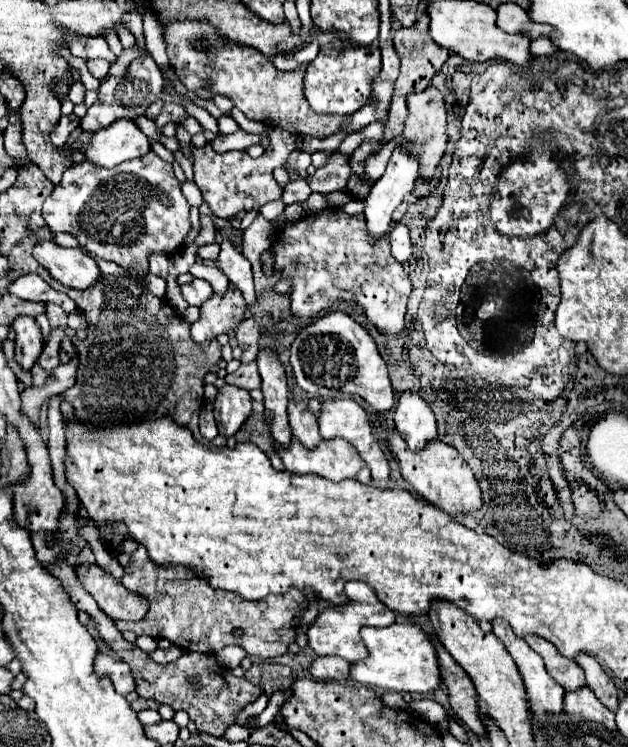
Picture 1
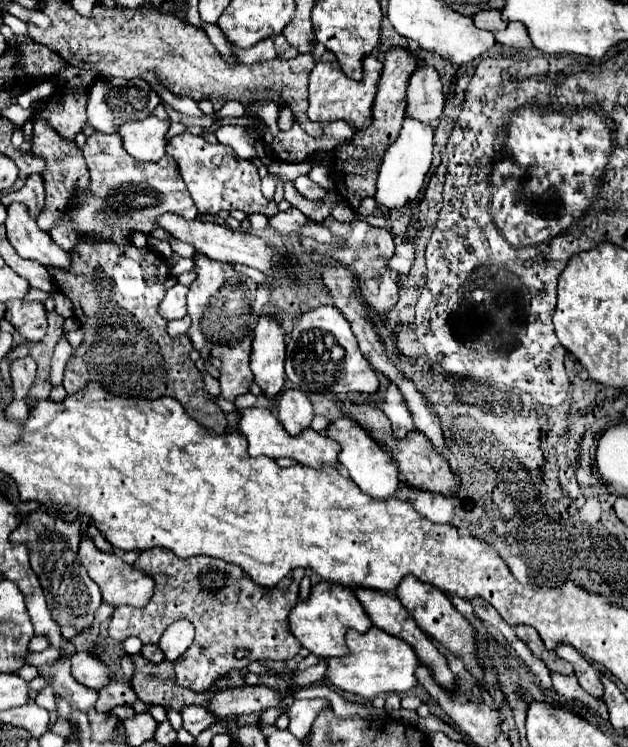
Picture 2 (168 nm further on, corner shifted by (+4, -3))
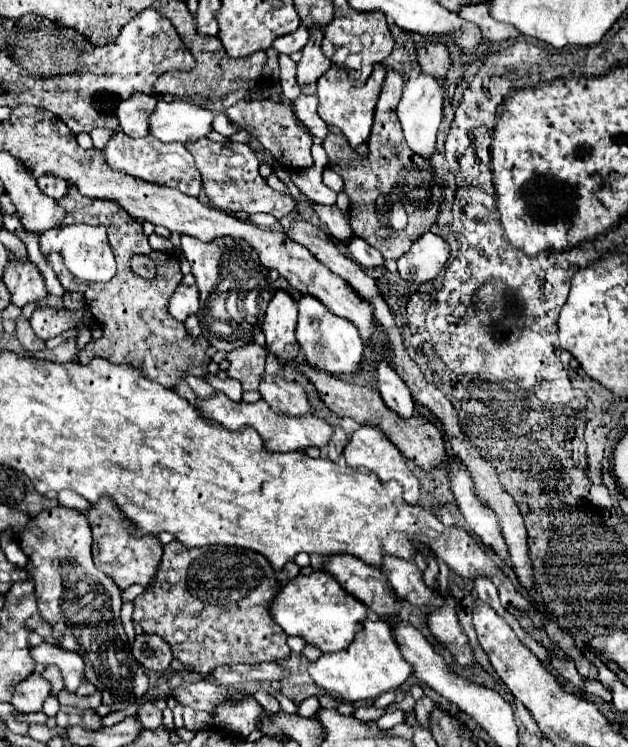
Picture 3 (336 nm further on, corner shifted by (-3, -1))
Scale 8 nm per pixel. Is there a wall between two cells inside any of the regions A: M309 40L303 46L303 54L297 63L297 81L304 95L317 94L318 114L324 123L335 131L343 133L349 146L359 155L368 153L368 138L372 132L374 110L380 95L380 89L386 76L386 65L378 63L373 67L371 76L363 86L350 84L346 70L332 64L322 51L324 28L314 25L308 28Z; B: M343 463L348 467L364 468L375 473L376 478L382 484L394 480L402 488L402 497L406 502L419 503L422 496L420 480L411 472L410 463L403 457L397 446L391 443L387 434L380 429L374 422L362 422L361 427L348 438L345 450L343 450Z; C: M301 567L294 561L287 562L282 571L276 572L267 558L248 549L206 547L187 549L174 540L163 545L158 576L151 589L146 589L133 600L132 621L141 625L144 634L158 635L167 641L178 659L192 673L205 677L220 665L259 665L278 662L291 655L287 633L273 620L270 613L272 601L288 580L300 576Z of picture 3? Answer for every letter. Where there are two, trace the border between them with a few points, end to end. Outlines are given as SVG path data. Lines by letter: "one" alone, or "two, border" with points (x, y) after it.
A: two, border (331, 63), (316, 80), (316, 93)
B: one
C: one

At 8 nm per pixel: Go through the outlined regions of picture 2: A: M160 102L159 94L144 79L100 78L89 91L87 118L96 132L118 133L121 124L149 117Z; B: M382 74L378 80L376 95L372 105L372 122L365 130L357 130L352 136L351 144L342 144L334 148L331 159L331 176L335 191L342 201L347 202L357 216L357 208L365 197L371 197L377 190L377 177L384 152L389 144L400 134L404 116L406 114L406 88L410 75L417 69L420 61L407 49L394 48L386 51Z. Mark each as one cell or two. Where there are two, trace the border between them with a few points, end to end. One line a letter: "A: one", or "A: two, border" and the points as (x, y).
A: one
B: one

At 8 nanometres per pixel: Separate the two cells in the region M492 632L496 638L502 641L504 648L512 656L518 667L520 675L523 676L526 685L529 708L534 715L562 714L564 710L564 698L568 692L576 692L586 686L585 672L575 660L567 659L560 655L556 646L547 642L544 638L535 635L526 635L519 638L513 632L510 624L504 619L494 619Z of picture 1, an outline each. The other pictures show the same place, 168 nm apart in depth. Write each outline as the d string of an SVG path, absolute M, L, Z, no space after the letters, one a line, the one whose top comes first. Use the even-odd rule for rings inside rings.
M498 618L493 620L492 632L496 635L496 638L502 641L504 648L506 648L507 652L512 656L514 663L516 663L520 675L523 676L529 700L529 708L531 708L534 715L562 714L566 691L548 674L542 657L532 647L528 646L528 643L523 638L516 636L510 624L504 621L504 619Z
M526 635L523 640L542 657L546 671L566 693L576 692L586 686L583 668L575 660L560 655L554 644L535 635Z

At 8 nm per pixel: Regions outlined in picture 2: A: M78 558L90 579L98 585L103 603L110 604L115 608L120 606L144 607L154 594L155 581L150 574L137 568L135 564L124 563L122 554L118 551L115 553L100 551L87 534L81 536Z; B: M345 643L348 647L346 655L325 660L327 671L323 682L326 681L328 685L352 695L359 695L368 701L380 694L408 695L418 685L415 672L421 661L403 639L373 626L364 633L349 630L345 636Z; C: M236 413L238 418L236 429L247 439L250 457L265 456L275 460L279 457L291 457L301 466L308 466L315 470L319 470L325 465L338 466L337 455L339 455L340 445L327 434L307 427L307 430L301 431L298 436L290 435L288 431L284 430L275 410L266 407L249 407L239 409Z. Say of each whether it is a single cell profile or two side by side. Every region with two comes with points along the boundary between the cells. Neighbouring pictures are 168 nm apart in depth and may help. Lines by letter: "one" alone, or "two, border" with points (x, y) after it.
A: one
B: one
C: one

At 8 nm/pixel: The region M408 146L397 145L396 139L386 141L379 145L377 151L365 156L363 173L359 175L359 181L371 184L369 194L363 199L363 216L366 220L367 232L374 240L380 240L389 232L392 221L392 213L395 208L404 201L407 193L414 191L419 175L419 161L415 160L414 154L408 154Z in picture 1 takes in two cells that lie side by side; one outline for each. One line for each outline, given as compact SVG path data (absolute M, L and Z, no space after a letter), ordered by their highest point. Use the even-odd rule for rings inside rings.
M392 139L379 145L377 151L373 151L369 156L365 156L363 173L359 175L359 181L373 185L384 175L385 168L390 161L390 156L396 148L397 141Z
M396 145L393 150L390 161L385 168L384 175L376 183L371 185L369 194L363 199L363 216L366 220L367 232L374 240L380 240L384 234L389 232L392 221L392 213L395 208L404 201L407 193L414 191L416 181L419 175L419 161L415 160L414 154L408 154L408 146Z

